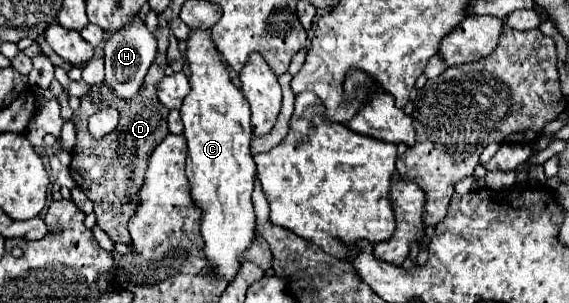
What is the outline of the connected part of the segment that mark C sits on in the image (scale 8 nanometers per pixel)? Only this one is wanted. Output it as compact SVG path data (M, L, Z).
M192 29L184 53L190 67L188 81L192 87L180 107L188 143L186 175L192 187L192 201L202 209L200 231L204 237L204 253L214 273L230 283L240 267L240 253L244 253L256 237L256 215L250 199L256 175L256 165L250 153L250 105L244 93L230 81L210 31Z

